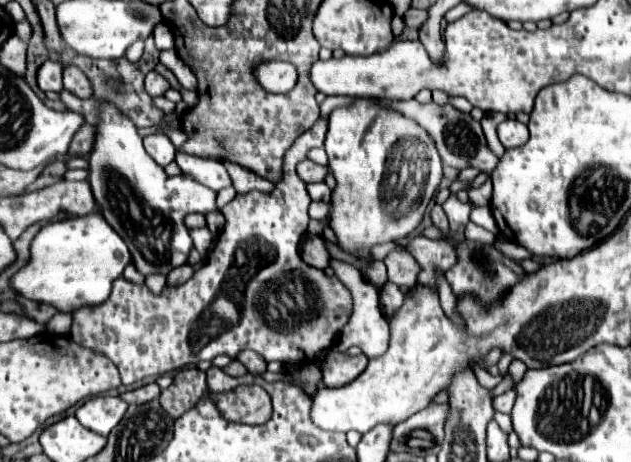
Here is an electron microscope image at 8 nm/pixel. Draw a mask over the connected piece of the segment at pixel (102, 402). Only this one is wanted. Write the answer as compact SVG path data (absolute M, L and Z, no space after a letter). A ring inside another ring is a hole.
M101 395L89 399L85 405L81 405L75 413L79 423L103 437L111 433L111 429L123 419L127 411L127 403L121 401L121 397Z

